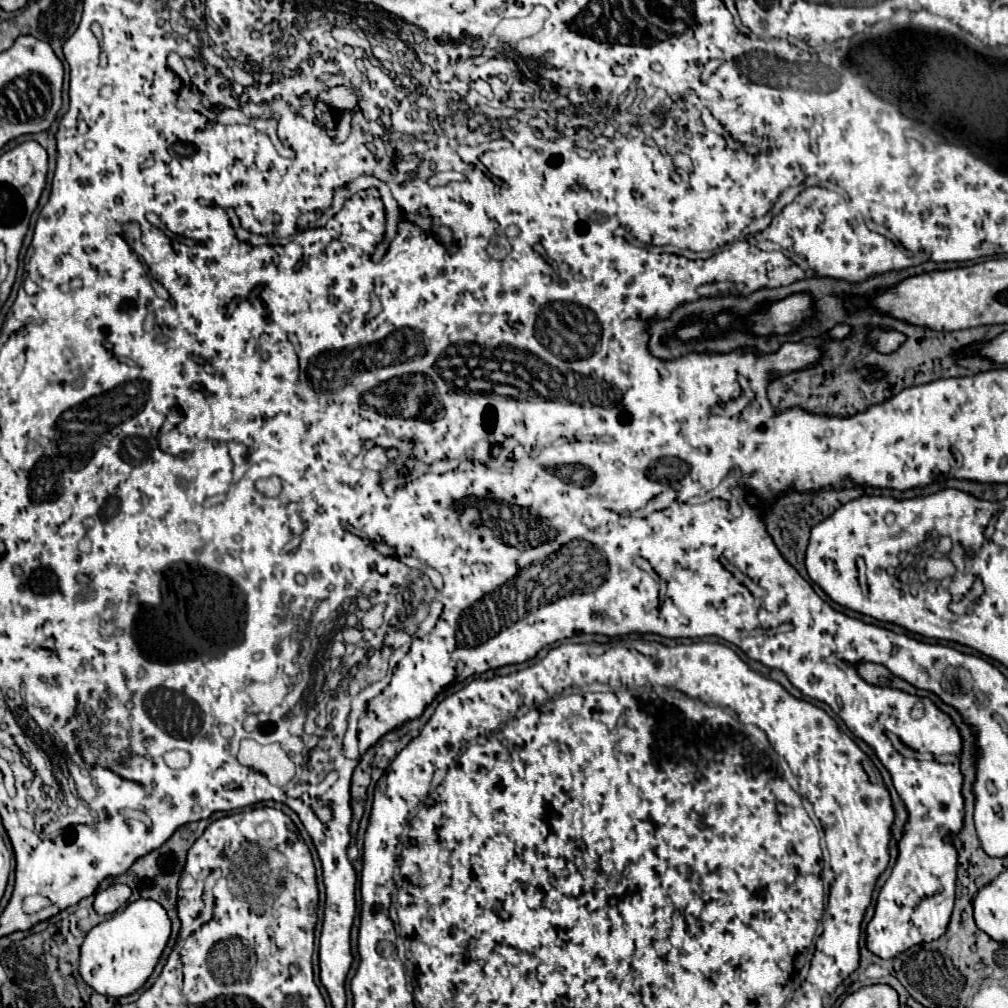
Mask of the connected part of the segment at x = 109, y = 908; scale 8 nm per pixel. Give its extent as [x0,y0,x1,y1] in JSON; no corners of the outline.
[93,884,129,914]

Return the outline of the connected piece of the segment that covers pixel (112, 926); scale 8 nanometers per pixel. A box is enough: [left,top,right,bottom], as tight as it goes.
[79,900,171,998]

